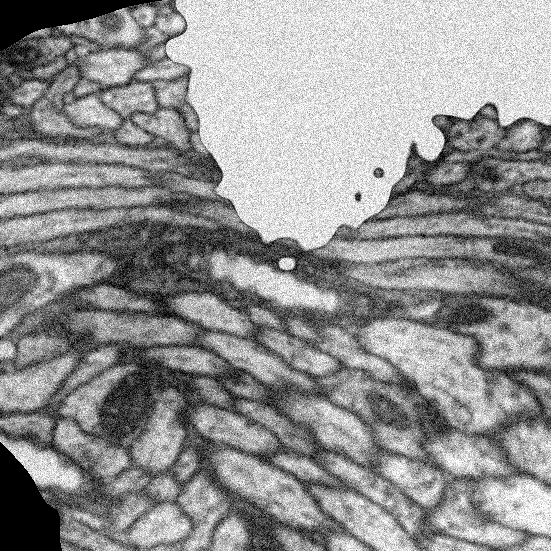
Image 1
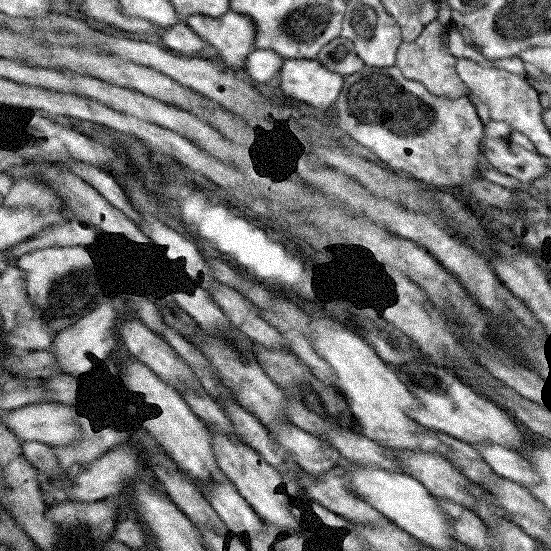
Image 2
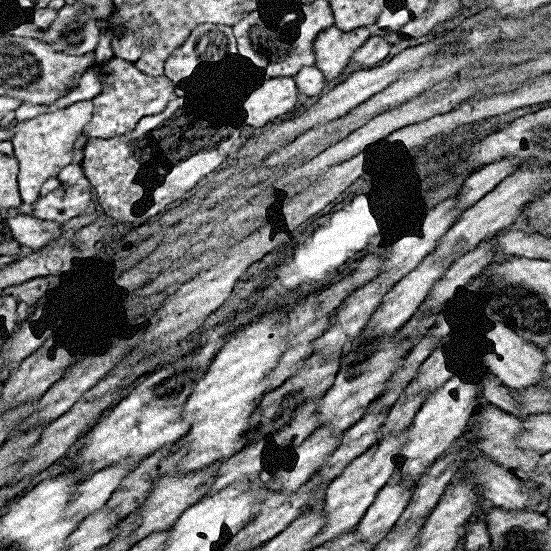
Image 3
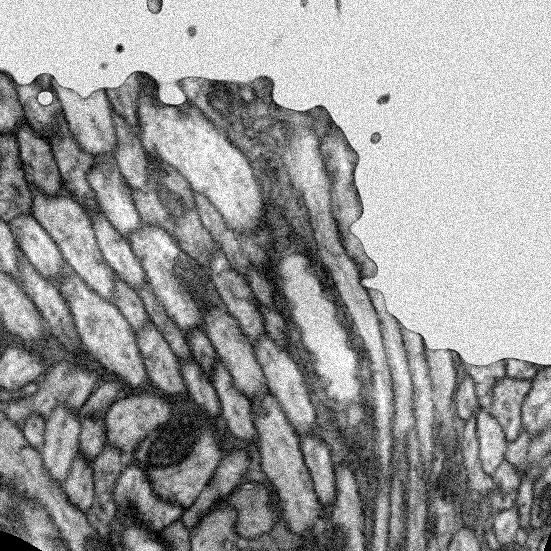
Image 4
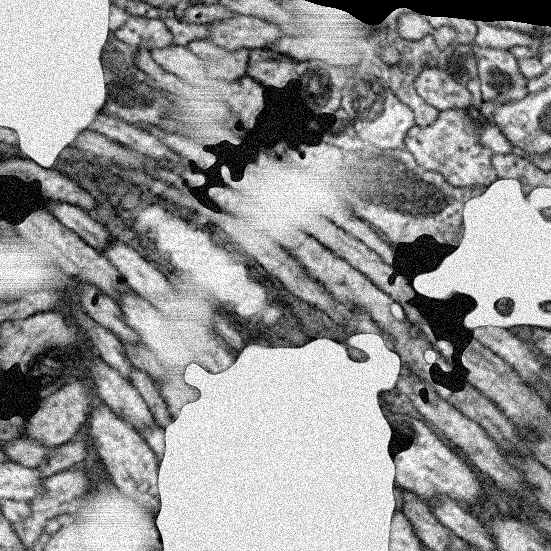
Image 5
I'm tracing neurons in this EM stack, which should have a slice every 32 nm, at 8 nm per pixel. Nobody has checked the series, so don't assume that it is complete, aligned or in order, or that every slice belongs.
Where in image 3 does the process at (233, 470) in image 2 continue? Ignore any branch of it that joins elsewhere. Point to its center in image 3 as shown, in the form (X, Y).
(347, 498)

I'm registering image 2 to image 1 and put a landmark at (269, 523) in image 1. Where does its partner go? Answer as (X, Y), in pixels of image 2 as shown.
(166, 467)

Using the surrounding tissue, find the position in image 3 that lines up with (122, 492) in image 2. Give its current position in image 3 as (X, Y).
(478, 496)

